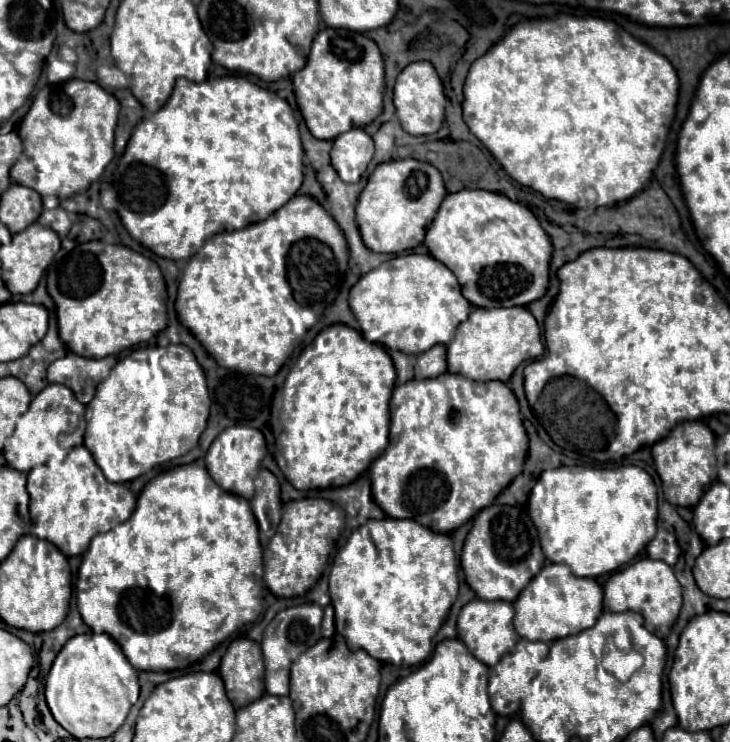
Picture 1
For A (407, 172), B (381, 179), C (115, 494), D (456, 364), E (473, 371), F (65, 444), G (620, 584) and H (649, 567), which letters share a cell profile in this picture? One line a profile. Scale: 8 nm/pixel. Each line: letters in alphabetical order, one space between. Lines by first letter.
A B
C
D E
F
G H

